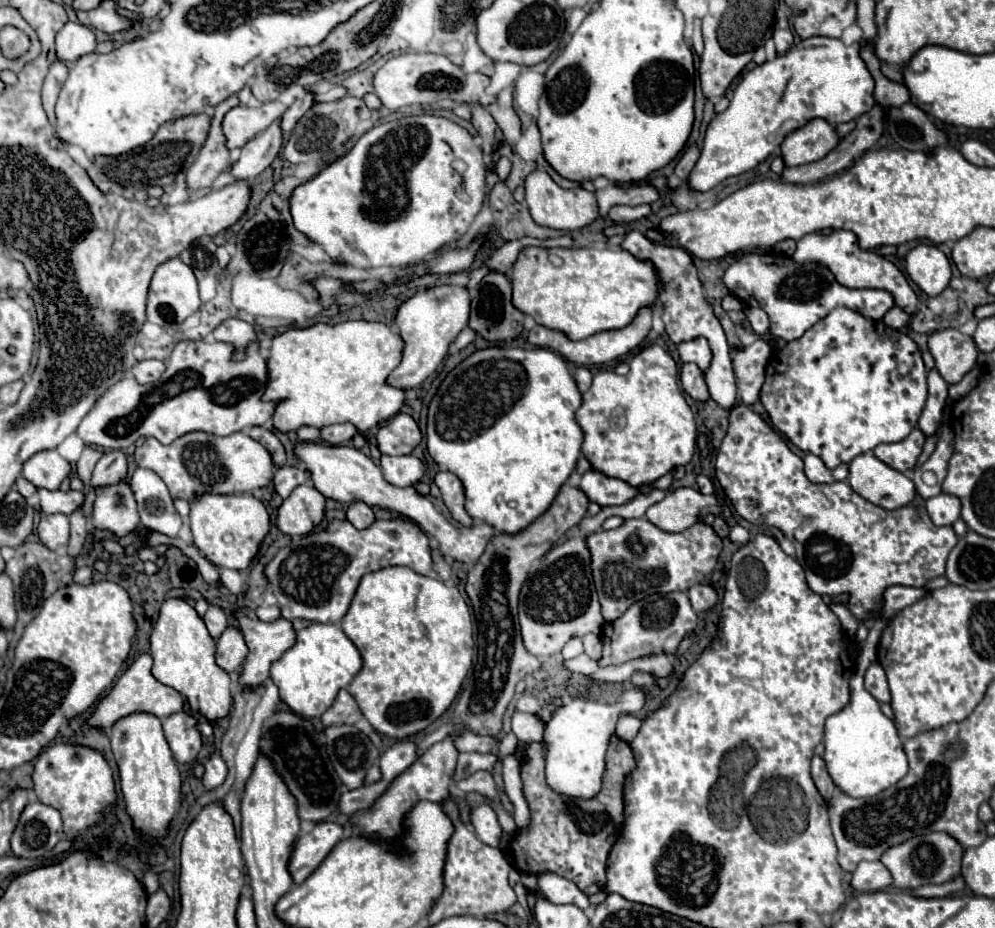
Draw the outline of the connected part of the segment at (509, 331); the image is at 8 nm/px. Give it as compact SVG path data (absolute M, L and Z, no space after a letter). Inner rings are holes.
M493 271L481 281L479 303L473 305L469 327L487 341L511 341L523 329L523 313L511 303L509 279Z

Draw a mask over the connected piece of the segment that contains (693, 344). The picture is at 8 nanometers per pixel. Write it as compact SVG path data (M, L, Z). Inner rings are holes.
M695 337L691 341L679 343L679 355L681 355L681 361L697 363L701 371L705 371L711 363L711 349L705 337Z

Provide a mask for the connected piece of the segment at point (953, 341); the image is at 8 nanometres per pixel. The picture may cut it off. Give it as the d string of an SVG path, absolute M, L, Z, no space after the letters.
M957 329L931 333L929 351L935 359L937 371L947 383L959 383L963 375L975 367L979 355L975 341Z

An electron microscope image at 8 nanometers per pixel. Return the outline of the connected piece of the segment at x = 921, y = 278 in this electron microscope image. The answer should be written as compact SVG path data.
M917 245L911 249L905 257L905 269L929 297L939 295L951 279L949 259L935 245Z

